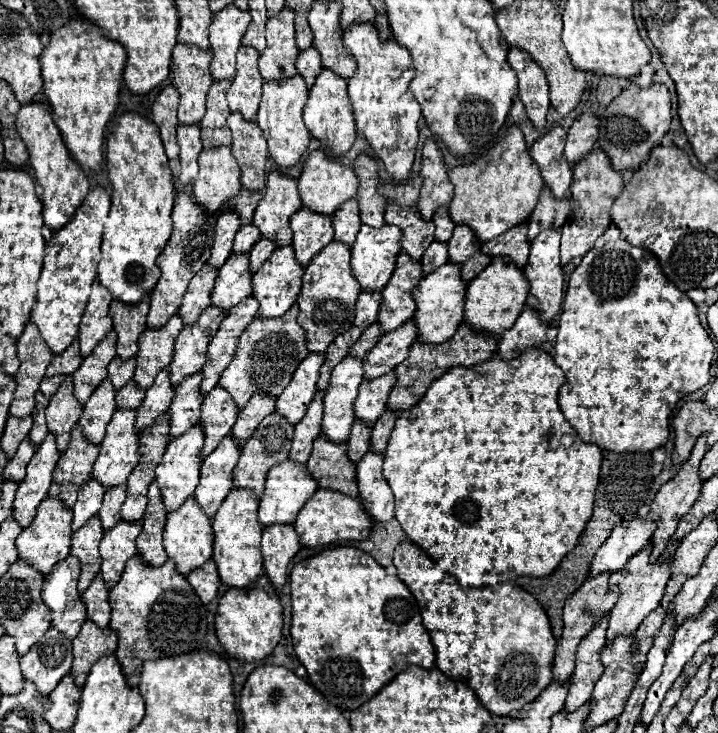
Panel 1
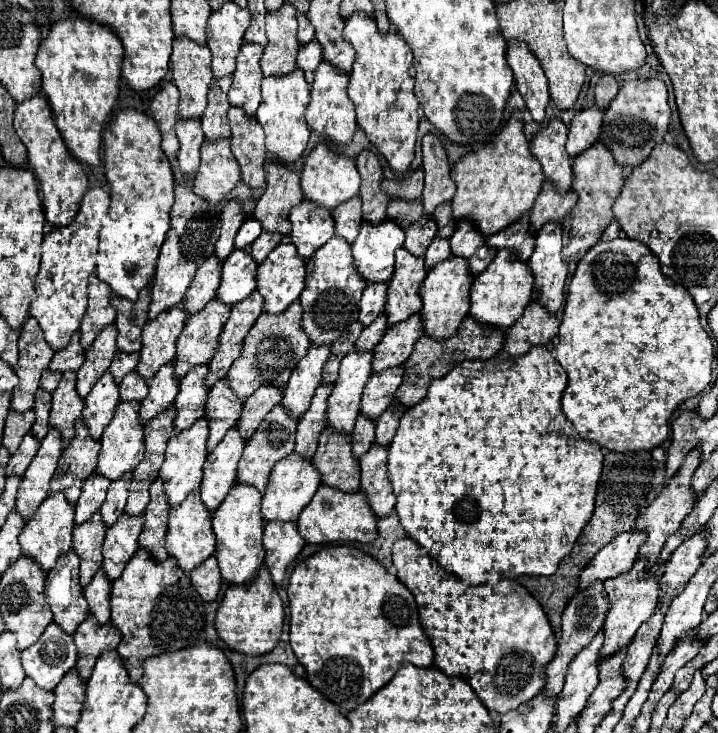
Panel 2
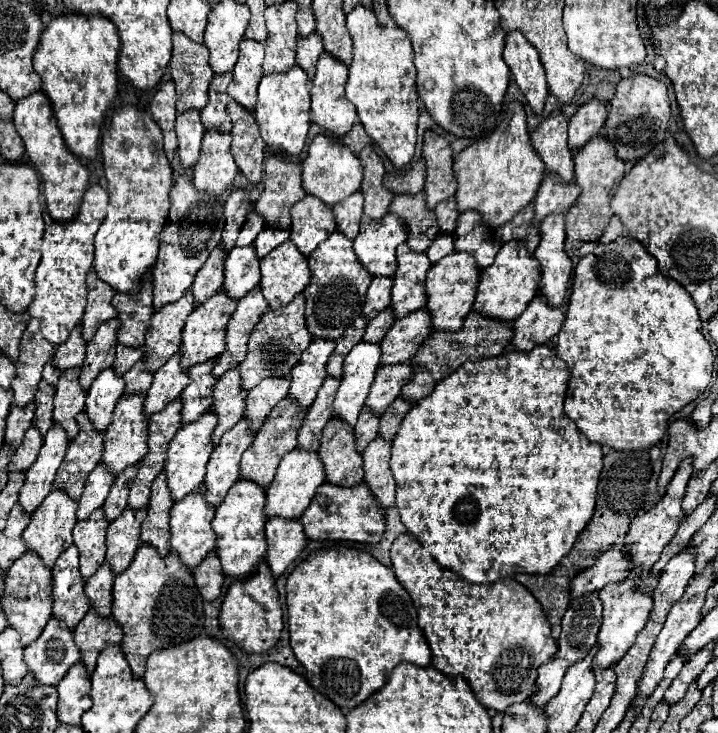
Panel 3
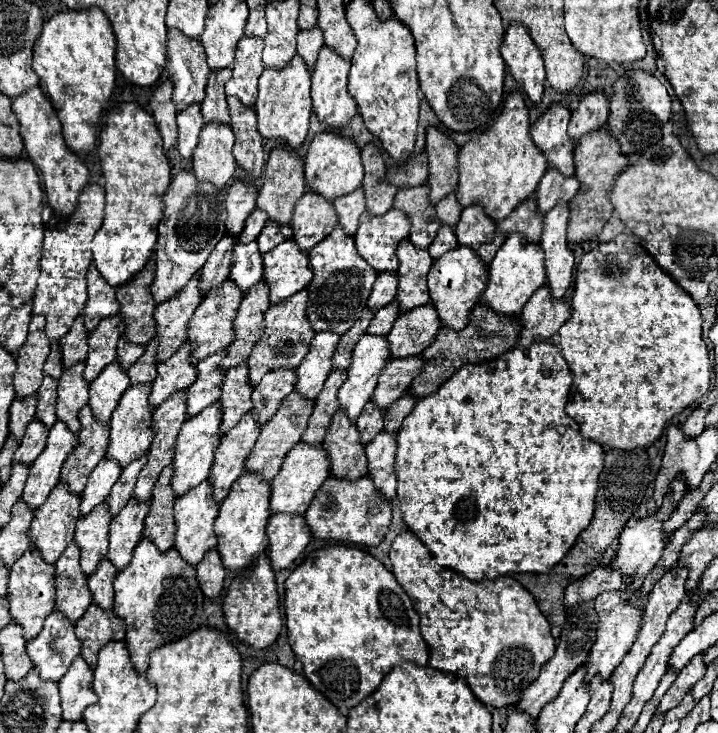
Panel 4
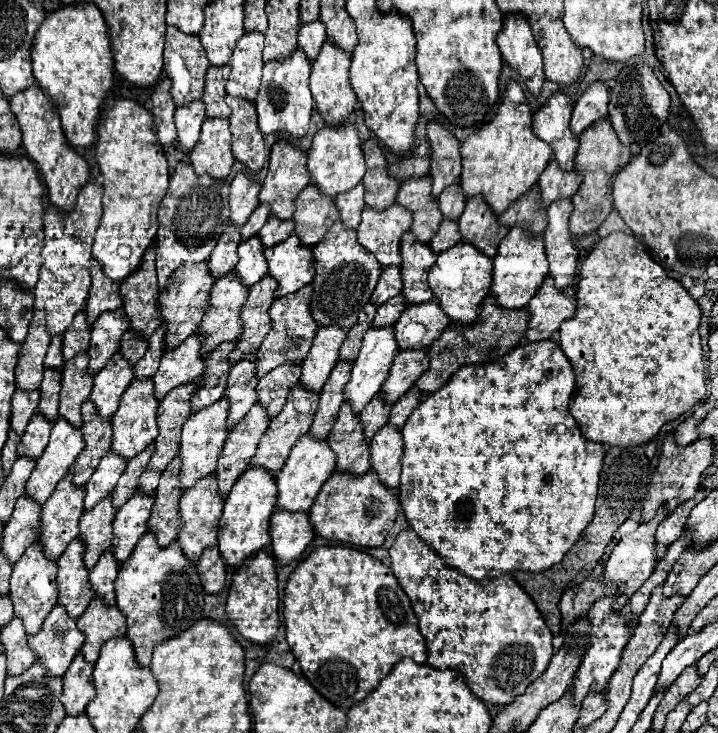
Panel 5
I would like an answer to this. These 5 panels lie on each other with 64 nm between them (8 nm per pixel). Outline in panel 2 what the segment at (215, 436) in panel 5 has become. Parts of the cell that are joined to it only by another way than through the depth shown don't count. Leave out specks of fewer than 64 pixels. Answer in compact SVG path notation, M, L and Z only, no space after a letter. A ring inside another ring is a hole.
M202 416L196 424L192 424L188 430L178 432L170 438L166 448L166 458L160 468L160 478L164 482L164 490L168 496L170 506L178 506L192 490L196 490L202 482L202 466L206 462L206 432L210 432L210 426L206 424L206 416Z

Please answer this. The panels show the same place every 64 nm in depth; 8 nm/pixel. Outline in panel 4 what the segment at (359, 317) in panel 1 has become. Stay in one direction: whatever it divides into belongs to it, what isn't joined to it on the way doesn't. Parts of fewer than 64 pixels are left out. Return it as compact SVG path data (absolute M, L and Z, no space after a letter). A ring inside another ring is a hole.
M380 272L380 276L374 282L372 294L368 298L368 308L372 312L378 312L382 306L386 306L390 300L396 298L396 292L398 292L396 272Z

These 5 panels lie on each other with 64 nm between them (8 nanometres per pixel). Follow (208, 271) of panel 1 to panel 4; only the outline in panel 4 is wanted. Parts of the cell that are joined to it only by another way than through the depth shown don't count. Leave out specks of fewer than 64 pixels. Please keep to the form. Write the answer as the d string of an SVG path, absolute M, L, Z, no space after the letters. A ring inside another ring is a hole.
M226 234L218 244L216 248L212 250L212 254L208 256L206 264L202 266L200 274L200 290L202 292L208 292L210 288L218 286L220 282L224 282L230 274L230 264L232 264L232 258L234 258L234 244L236 240Z

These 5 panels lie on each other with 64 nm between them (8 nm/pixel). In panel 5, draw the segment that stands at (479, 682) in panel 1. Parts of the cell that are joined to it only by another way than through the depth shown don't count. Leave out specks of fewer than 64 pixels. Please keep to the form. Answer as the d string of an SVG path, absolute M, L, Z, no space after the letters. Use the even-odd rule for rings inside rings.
M414 530L398 534L390 560L394 576L418 616L428 646L428 666L460 672L470 690L494 706L512 702L548 668L552 634L532 598L510 574L476 582L448 568Z

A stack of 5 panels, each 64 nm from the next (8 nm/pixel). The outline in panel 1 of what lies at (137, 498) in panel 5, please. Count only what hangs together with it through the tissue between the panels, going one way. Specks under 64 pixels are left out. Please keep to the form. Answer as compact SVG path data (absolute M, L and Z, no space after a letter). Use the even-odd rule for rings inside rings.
M120 520L114 528L104 532L104 538L100 542L100 556L102 556L102 576L108 588L112 588L122 572L124 564L138 554L136 550L136 538L140 534L142 520Z

